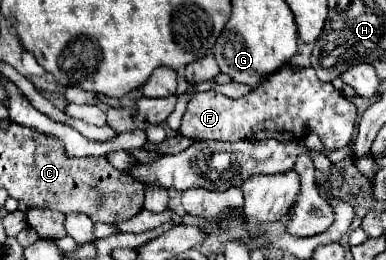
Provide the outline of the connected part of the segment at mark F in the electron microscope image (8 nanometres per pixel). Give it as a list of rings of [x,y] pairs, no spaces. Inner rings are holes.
[[[284,65],[250,93],[240,99],[230,99],[216,91],[196,93],[188,101],[188,111],[182,119],[182,135],[194,141],[262,141],[278,139],[292,141],[302,139],[306,129],[316,131],[328,151],[346,147],[356,125],[356,105],[350,103],[332,83],[324,83],[316,77],[312,67]]]

